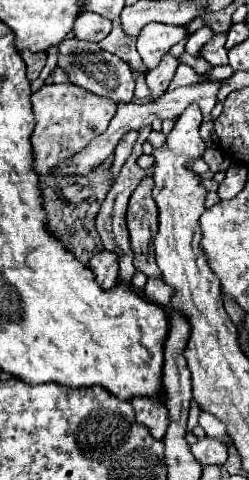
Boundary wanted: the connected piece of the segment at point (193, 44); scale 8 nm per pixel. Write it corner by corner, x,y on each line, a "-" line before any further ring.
205,26
205,28
201,28
199,32
191,34
191,36
189,36
189,40
187,40
185,52
193,54
193,56
199,56
201,46
203,46
203,44
205,44
205,42
207,42
211,36
213,36
213,32
211,32
211,28
209,28
209,26

